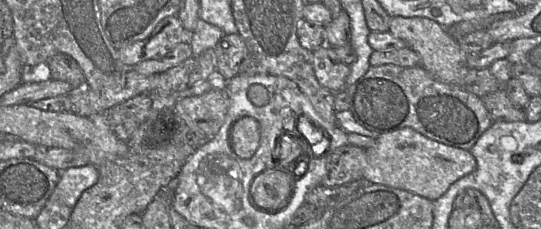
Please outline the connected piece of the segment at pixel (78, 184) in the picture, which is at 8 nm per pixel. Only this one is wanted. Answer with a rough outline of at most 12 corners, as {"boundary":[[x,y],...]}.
{"boundary":[[97,167],[67,168],[49,198],[73,209],[82,193],[94,186]]}

